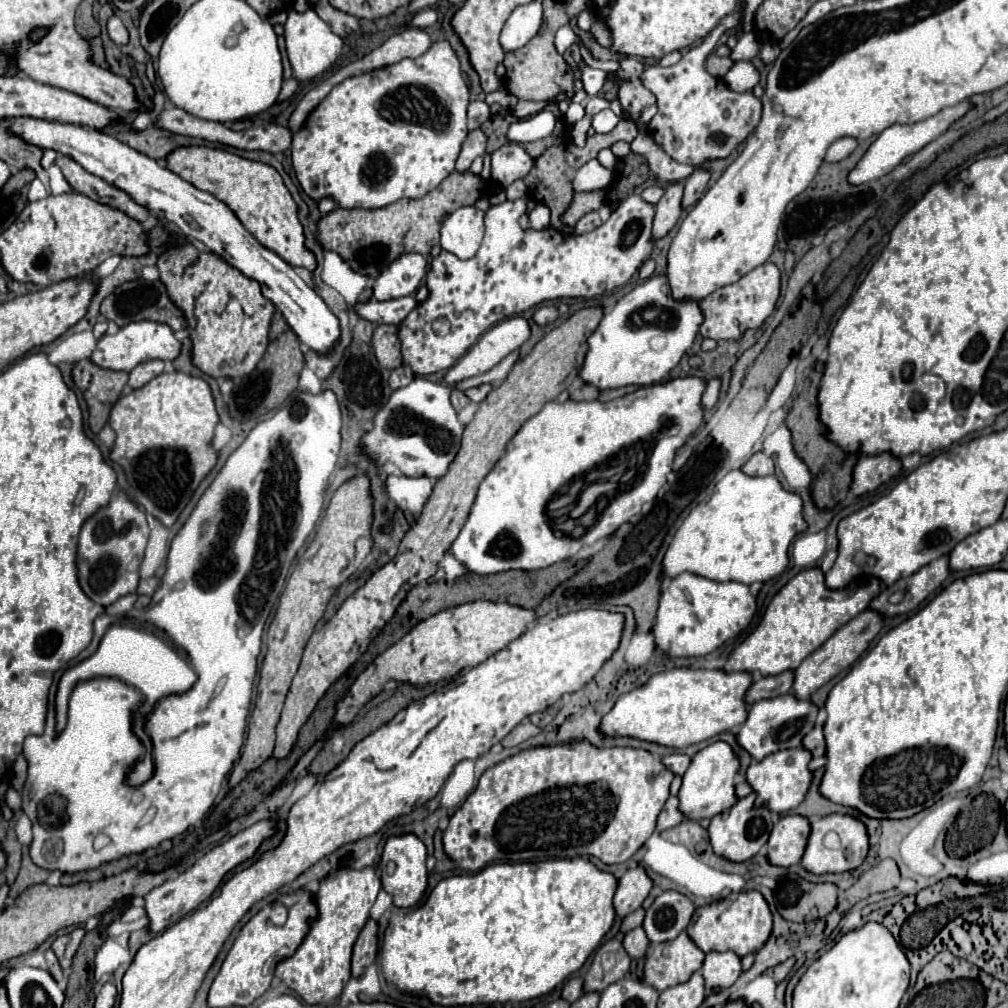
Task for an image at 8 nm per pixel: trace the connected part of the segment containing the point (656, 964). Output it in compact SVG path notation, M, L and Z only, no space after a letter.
M686 931L670 943L660 943L652 949L644 965L644 981L656 991L686 983L694 971L702 967L704 953L688 937Z

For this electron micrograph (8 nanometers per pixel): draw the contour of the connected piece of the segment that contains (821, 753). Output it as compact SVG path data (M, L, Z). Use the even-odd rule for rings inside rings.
M818 720L814 729L812 729L808 735L804 735L804 739L802 739L802 747L810 751L813 757L813 759L811 759L812 765L816 765L816 767L824 767L826 765L826 746L823 736L825 721L826 720ZM814 755L818 755L818 757L814 757Z

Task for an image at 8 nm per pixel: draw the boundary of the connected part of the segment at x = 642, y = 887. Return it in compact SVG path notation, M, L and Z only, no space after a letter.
M634 867L626 871L618 879L618 889L612 901L616 917L626 917L628 913L636 911L642 905L642 901L648 897L650 889L652 889L652 881L648 879L642 867Z

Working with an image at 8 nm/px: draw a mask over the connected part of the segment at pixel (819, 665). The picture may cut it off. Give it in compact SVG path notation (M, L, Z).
M862 611L860 615L856 615L850 623L846 623L844 627L840 627L818 651L810 653L800 667L794 671L794 685L792 685L792 693L796 699L808 699L816 689L820 689L824 683L828 683L832 677L836 677L840 671L844 671L846 667L850 667L870 645L870 641L878 635L878 631L884 627L884 617L878 615L876 611Z

